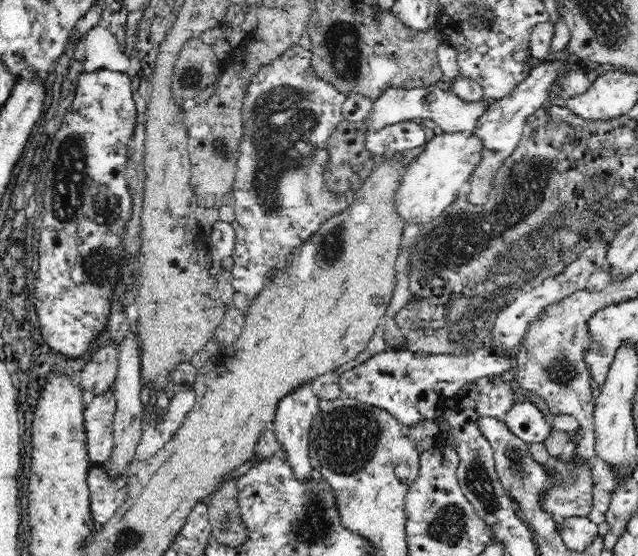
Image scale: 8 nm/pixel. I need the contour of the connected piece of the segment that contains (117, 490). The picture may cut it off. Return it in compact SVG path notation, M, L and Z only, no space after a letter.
M101 464L94 465L91 473L88 474L88 483L91 493L92 513L96 522L100 525L107 522L119 504L125 498L125 483L121 481L105 481L101 474Z

